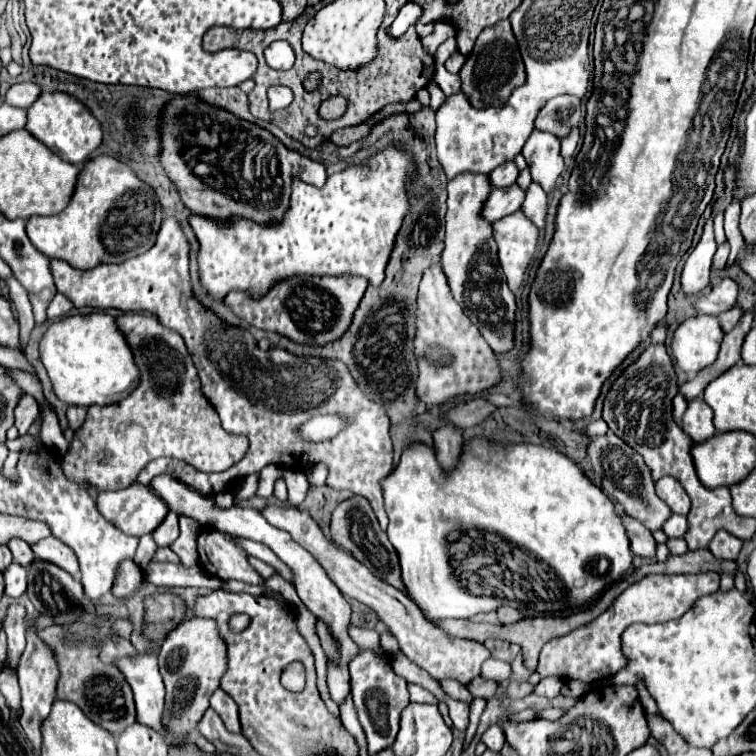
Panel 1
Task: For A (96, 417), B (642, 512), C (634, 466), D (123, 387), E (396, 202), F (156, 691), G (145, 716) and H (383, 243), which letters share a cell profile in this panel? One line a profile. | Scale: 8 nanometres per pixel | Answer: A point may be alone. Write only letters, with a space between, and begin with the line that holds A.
A
B C
D
E H
F G

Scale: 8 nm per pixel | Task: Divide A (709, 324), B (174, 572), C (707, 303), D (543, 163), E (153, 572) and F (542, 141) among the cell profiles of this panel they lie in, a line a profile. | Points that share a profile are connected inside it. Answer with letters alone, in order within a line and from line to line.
A
B E
C
D F

